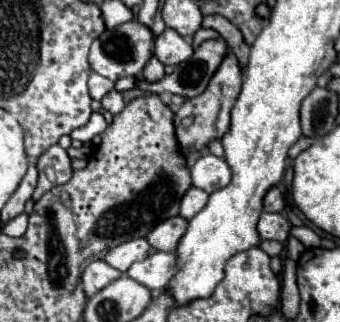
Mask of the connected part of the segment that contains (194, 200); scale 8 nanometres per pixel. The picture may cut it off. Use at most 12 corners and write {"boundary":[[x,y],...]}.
{"boundary":[[191,186],[181,200],[181,218],[203,210],[207,192]]}

